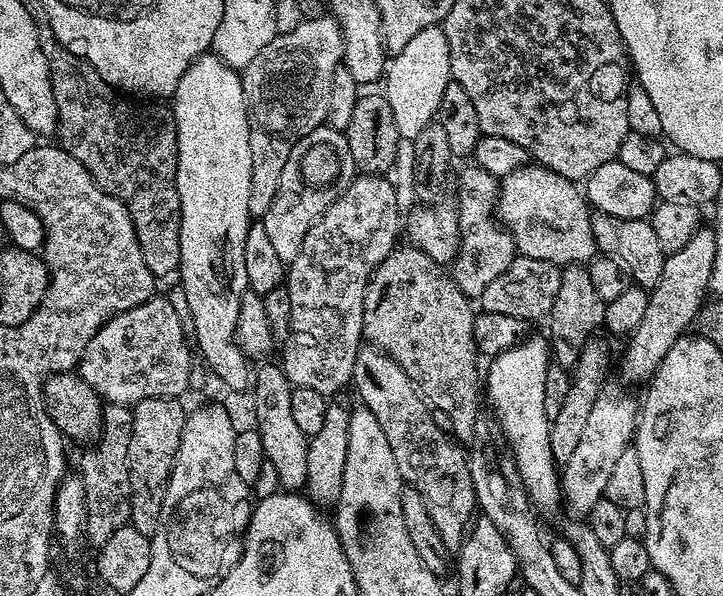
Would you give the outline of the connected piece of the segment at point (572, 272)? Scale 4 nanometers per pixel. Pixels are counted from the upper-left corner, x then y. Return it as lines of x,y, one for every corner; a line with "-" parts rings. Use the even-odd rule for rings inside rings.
584,264
567,265
560,273
558,294
554,297
554,306
546,318
550,334
548,342
555,363
571,369
577,362
585,343
604,322
605,301
600,298
597,281
587,272

